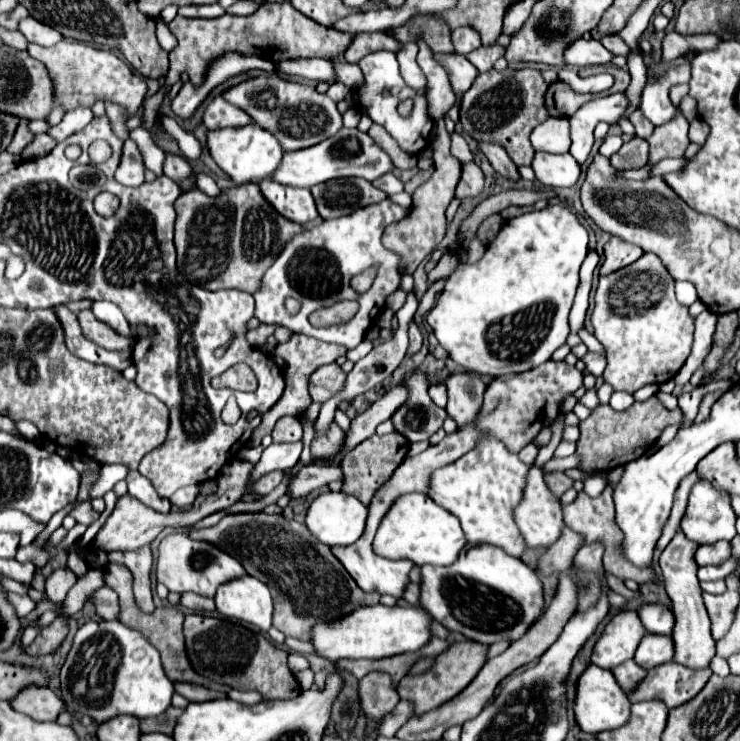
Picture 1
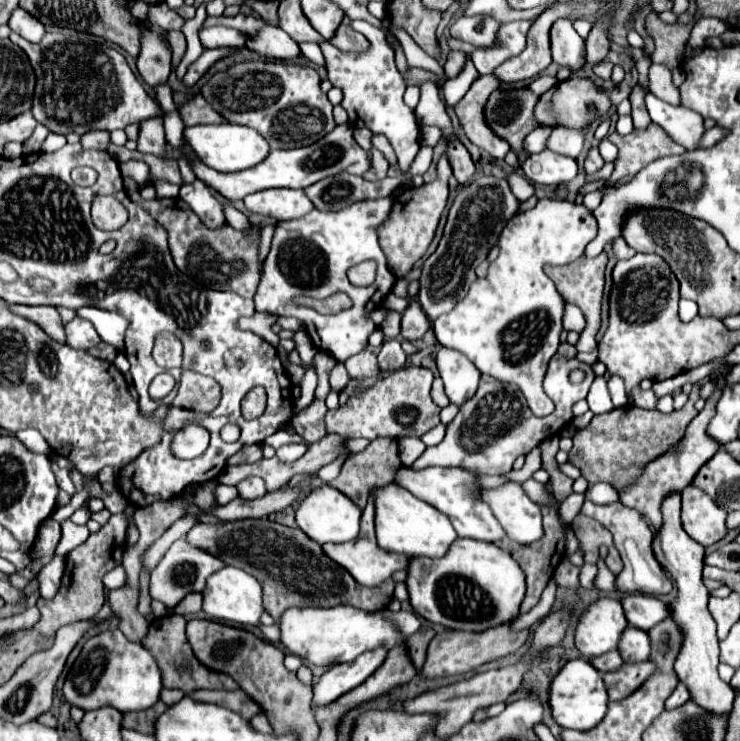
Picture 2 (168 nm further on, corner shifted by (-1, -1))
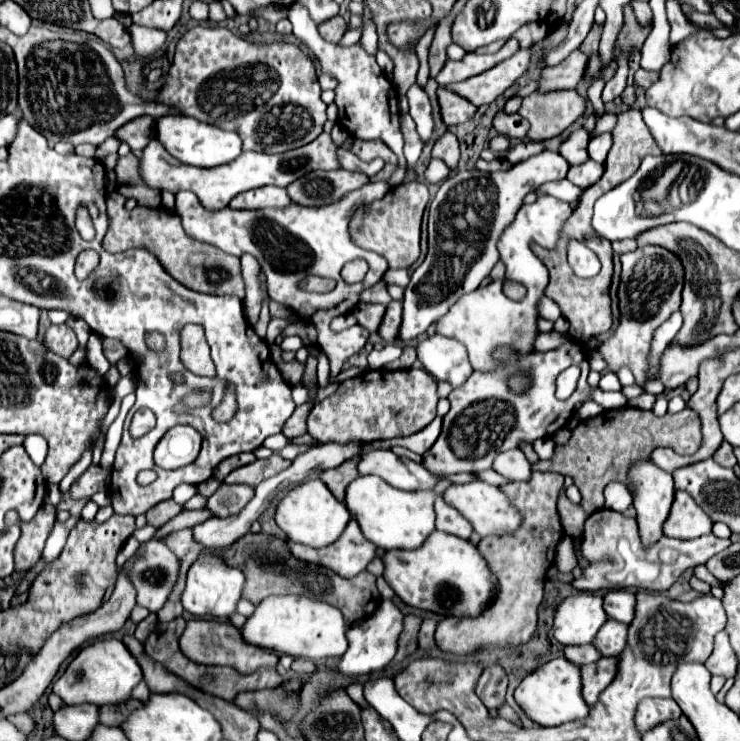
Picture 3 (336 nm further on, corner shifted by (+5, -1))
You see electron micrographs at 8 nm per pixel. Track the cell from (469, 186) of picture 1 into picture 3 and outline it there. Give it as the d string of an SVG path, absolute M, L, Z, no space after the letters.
M447 130L447 132L435 142L433 158L443 160L451 170L457 170L457 166L459 166L459 158L461 158L461 152L459 152L459 142L457 142L457 138L455 138L449 130Z

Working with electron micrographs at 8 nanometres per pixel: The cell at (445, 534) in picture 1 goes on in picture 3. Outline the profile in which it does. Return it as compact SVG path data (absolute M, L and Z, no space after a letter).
M359 476L347 486L347 508L357 518L363 536L383 550L415 550L435 532L435 510L433 502L452 483L440 480L430 491L403 492L391 488L379 476Z

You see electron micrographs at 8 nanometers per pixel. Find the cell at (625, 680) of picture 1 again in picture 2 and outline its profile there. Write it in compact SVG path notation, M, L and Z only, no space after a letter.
M609 652L609 654L601 654L601 658L589 658L589 662L599 670L599 672L613 672L623 664L623 658L619 656L619 652Z

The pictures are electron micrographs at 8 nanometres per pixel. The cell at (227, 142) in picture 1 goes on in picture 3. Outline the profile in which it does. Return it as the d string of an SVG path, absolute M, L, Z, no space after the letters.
M191 116L159 118L157 120L157 140L163 142L163 146L167 146L167 152L173 154L183 164L193 164L193 166L201 166L201 168L215 168L221 164L229 164L243 154L243 142L241 142L239 134L221 130L211 124L197 122Z

